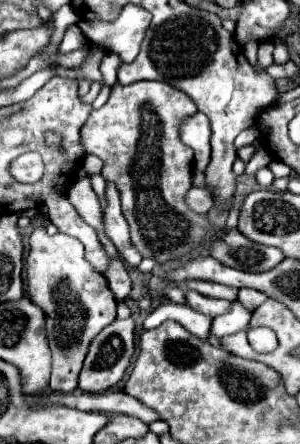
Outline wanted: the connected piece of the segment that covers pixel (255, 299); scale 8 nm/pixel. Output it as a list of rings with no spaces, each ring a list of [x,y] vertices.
[[[251,288],[239,289],[237,297],[237,300],[250,312],[254,312],[266,299],[264,293]]]

